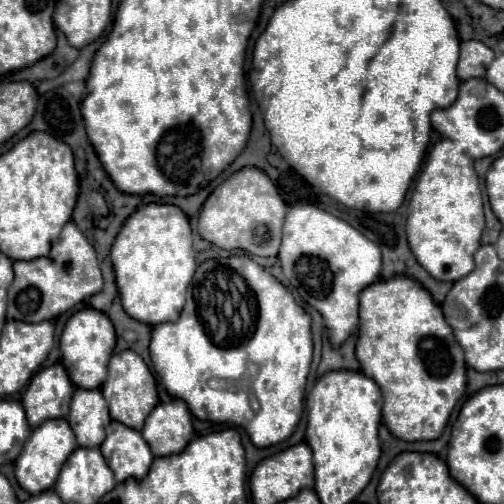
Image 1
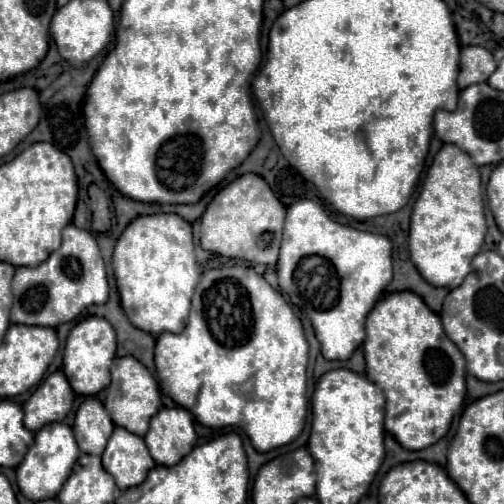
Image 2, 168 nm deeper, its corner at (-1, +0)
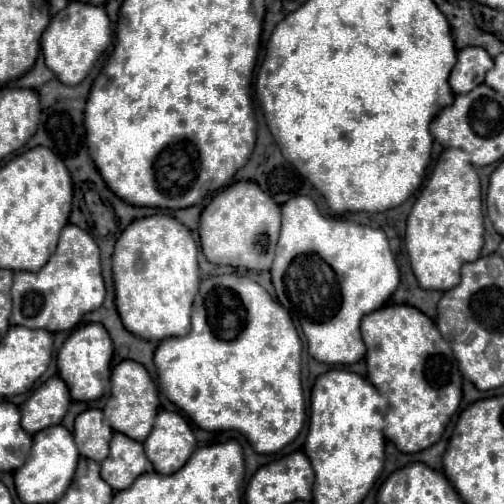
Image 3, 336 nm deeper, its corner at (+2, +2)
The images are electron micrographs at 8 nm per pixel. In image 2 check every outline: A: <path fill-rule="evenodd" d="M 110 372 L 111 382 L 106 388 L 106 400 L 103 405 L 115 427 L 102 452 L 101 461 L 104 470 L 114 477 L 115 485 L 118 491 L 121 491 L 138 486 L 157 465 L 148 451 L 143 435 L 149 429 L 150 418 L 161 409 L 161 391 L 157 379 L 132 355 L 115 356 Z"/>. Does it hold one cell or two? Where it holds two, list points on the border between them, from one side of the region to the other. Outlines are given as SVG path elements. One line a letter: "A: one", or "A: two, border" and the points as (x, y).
A: two, border (115, 426), (123, 426), (142, 436)

